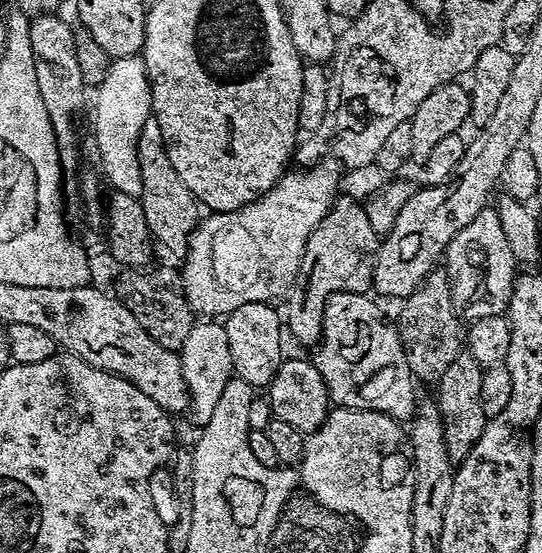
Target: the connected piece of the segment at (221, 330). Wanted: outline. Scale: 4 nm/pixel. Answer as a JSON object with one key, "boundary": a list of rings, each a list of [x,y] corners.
{"boundary":[[[198,321],[194,328],[184,337],[180,352],[184,369],[184,385],[190,394],[188,416],[197,425],[215,422],[219,407],[223,406],[222,394],[226,391],[234,375],[232,352],[228,350],[228,333],[225,326],[218,321]]]}

